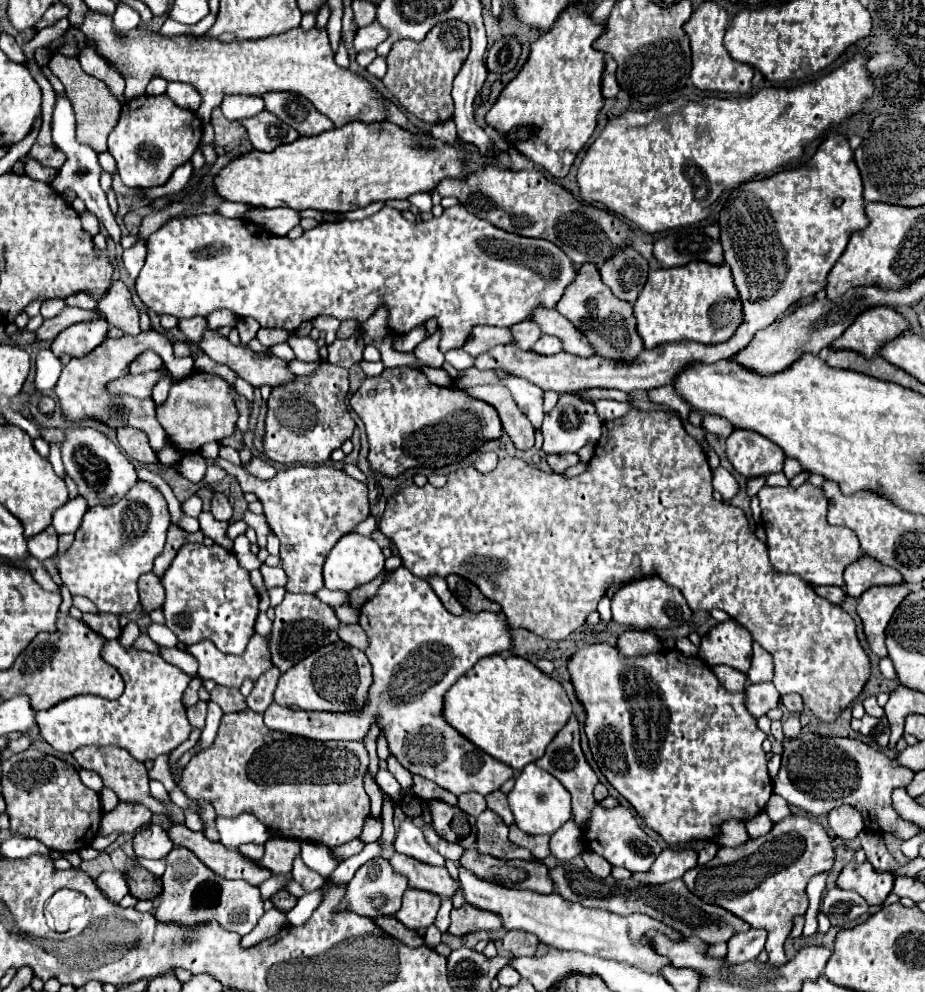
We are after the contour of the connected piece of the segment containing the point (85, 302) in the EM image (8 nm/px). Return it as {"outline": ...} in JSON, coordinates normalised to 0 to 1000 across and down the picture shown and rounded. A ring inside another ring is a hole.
{"outline":[[[84,294],[84,296],[78,296],[74,302],[71,302],[74,308],[84,308],[84,310],[102,310],[104,308],[104,302],[93,294]]]}

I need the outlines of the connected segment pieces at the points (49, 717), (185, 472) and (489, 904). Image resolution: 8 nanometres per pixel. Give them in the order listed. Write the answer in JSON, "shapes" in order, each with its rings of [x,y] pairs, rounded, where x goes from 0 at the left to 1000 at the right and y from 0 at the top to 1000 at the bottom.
{"shapes":[[[[128,645],[115,647],[110,663],[125,671],[136,688],[136,696],[125,706],[108,702],[82,702],[39,720],[41,734],[52,750],[61,756],[76,760],[86,752],[130,752],[136,754],[147,766],[166,766],[179,756],[188,756],[205,742],[201,714],[197,700],[208,685],[190,671],[175,665],[175,661],[154,657],[147,653],[132,653]]],[[[199,460],[197,462],[197,480],[203,482],[205,486],[216,486],[221,482],[221,476],[223,476],[223,464],[221,460]]],[[[456,829],[456,839],[461,843],[461,847],[482,865],[489,867],[495,877],[497,877],[497,891],[502,897],[502,905],[506,911],[515,913],[515,915],[523,915],[530,919],[536,919],[543,923],[547,938],[560,935],[560,938],[569,938],[582,944],[582,948],[590,954],[597,956],[605,956],[605,958],[625,958],[631,962],[640,962],[646,966],[657,966],[657,968],[668,968],[668,970],[677,970],[681,974],[692,976],[694,980],[701,982],[716,982],[718,974],[726,974],[726,970],[720,964],[714,964],[707,956],[707,950],[703,948],[701,940],[709,938],[714,942],[718,942],[724,948],[739,948],[739,944],[735,940],[731,940],[729,935],[724,935],[722,931],[707,927],[698,921],[681,921],[681,923],[670,923],[657,917],[642,917],[642,915],[634,915],[621,909],[610,907],[603,899],[597,901],[582,901],[582,899],[571,899],[571,897],[558,897],[558,895],[545,895],[541,891],[532,891],[525,889],[521,885],[517,885],[512,879],[508,879],[506,875],[502,875],[497,871],[499,865],[499,853],[484,849],[480,845],[476,845],[469,835],[461,833]]]]}

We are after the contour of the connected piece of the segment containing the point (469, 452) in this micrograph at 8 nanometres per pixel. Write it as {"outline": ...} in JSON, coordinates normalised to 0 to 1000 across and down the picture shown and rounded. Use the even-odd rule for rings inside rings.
{"outline":[[[417,371],[413,379],[396,381],[394,387],[381,397],[378,407],[396,429],[396,440],[400,448],[400,472],[419,482],[430,482],[443,472],[456,472],[471,478],[486,478],[495,474],[506,462],[515,460],[519,450],[543,440],[543,425],[534,409],[510,401],[502,393],[465,387],[456,379],[456,375],[445,371]]]}

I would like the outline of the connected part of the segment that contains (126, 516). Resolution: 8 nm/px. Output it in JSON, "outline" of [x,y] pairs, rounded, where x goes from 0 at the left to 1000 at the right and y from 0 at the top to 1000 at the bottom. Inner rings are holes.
{"outline":[[[149,484],[138,494],[138,498],[125,508],[119,510],[106,508],[104,512],[95,512],[78,550],[71,554],[71,558],[63,560],[63,575],[67,589],[74,591],[78,601],[97,603],[108,617],[121,617],[121,619],[143,617],[149,611],[149,583],[164,575],[166,563],[177,552],[182,530],[184,530],[184,518],[177,500],[162,486]]]}

